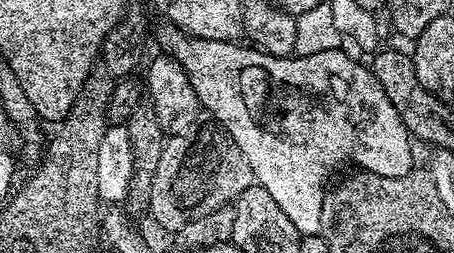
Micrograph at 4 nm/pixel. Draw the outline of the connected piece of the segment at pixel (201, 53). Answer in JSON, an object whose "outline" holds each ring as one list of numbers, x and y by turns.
{"outline":[[166,26,162,32,162,44,167,53,174,57,176,62,180,62,180,66,188,74,188,82,192,82,192,90,196,90,196,98,199,105,203,109,206,108,211,117,217,120,219,124,225,128,226,133,234,139,235,146,240,150,240,154,248,162,248,166,252,166,252,174,259,186,264,190,268,190,268,194,272,194,272,198,280,205,280,210,284,210,284,215,292,221,292,226,296,226,296,230,303,236,317,236,320,233,320,210,327,193,326,179,330,176,333,168,338,168,341,164,358,164,357,166,363,172,375,172,381,176,388,178,400,178,404,174,408,174,410,169,415,167,414,152,410,149,412,145,412,137,406,131,404,122,396,114,396,108,388,102,388,96,384,94,384,90,374,77,373,71,369,67,366,68,362,64,357,64,345,50,332,49,324,50,320,54,308,54,307,56,289,55,289,56,269,56,267,52,259,52,253,46,247,46,242,42,232,40,201,40,195,36,189,36,181,28]]}

